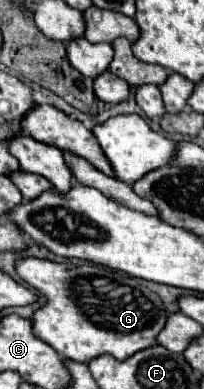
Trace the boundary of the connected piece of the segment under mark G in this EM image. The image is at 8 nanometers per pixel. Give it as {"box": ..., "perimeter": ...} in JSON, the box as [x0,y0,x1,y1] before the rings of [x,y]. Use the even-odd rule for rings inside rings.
{"box":[17,258,169,364],"perimeter":[[[23,258],[17,262],[17,272],[33,290],[47,298],[47,304],[33,316],[35,334],[67,360],[85,364],[103,354],[125,360],[139,350],[157,346],[157,336],[169,318],[159,296],[143,280],[99,264],[83,262],[73,266]]]}

